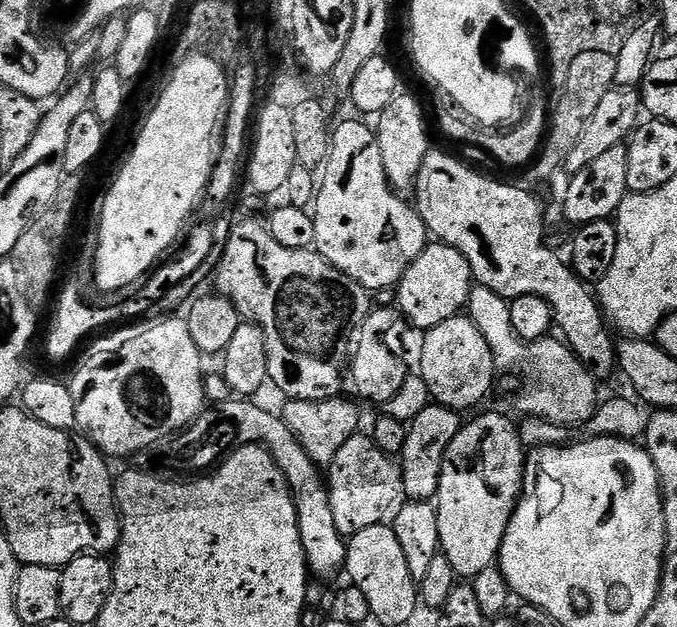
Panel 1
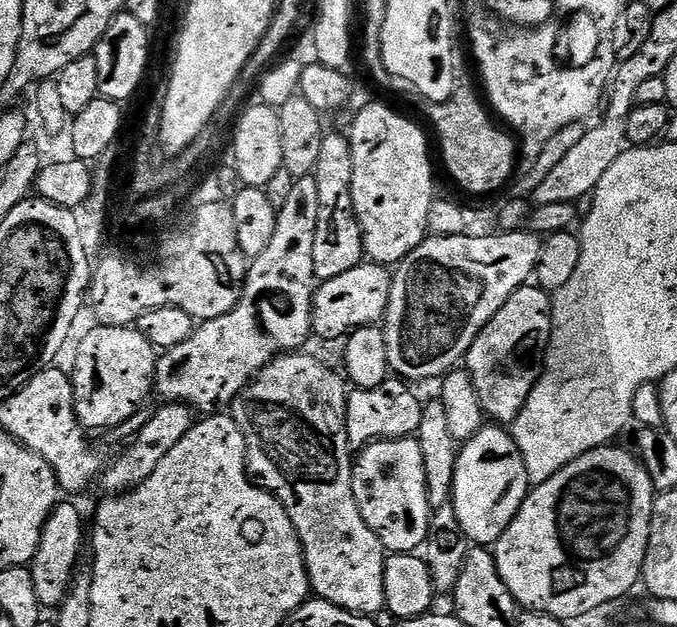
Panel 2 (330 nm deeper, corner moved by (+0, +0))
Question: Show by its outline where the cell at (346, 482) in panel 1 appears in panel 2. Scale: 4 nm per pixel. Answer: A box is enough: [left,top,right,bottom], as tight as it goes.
[346,378,424,450]

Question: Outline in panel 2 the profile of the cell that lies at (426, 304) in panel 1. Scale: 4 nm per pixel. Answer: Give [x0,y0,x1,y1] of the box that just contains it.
[312,262,392,341]

